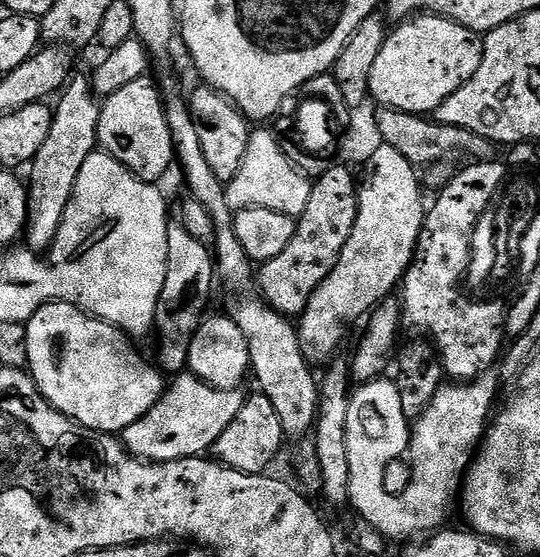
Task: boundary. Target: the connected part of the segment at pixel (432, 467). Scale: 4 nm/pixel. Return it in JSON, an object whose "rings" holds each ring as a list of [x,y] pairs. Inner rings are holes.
{"rings":[[[492,369],[487,371],[485,374],[480,375],[478,378],[470,381],[465,381],[462,383],[445,383],[441,390],[438,391],[437,396],[430,402],[429,409],[425,411],[421,418],[414,422],[413,433],[411,435],[411,441],[409,443],[409,427],[411,427],[410,420],[405,417],[404,409],[401,404],[401,395],[399,391],[399,386],[394,380],[390,380],[387,377],[380,377],[375,380],[368,380],[363,384],[360,384],[353,392],[350,401],[349,407],[349,416],[348,424],[346,425],[346,440],[348,442],[348,454],[349,454],[349,473],[350,473],[350,497],[349,503],[350,506],[360,514],[360,520],[369,524],[369,526],[375,529],[379,535],[382,535],[383,538],[391,539],[407,539],[403,541],[413,541],[422,537],[425,537],[429,534],[434,534],[439,531],[446,523],[444,523],[450,513],[451,509],[455,503],[457,503],[460,491],[462,490],[462,482],[465,478],[468,467],[471,466],[471,460],[474,458],[475,452],[478,450],[478,446],[482,443],[483,437],[486,434],[486,429],[489,425],[489,420],[496,406],[495,399],[499,391],[499,379],[501,380],[501,375],[498,370]],[[407,453],[407,460],[411,467],[410,483],[409,487],[399,495],[392,496],[386,492],[383,485],[383,474],[385,469],[389,465],[402,458]]]}

